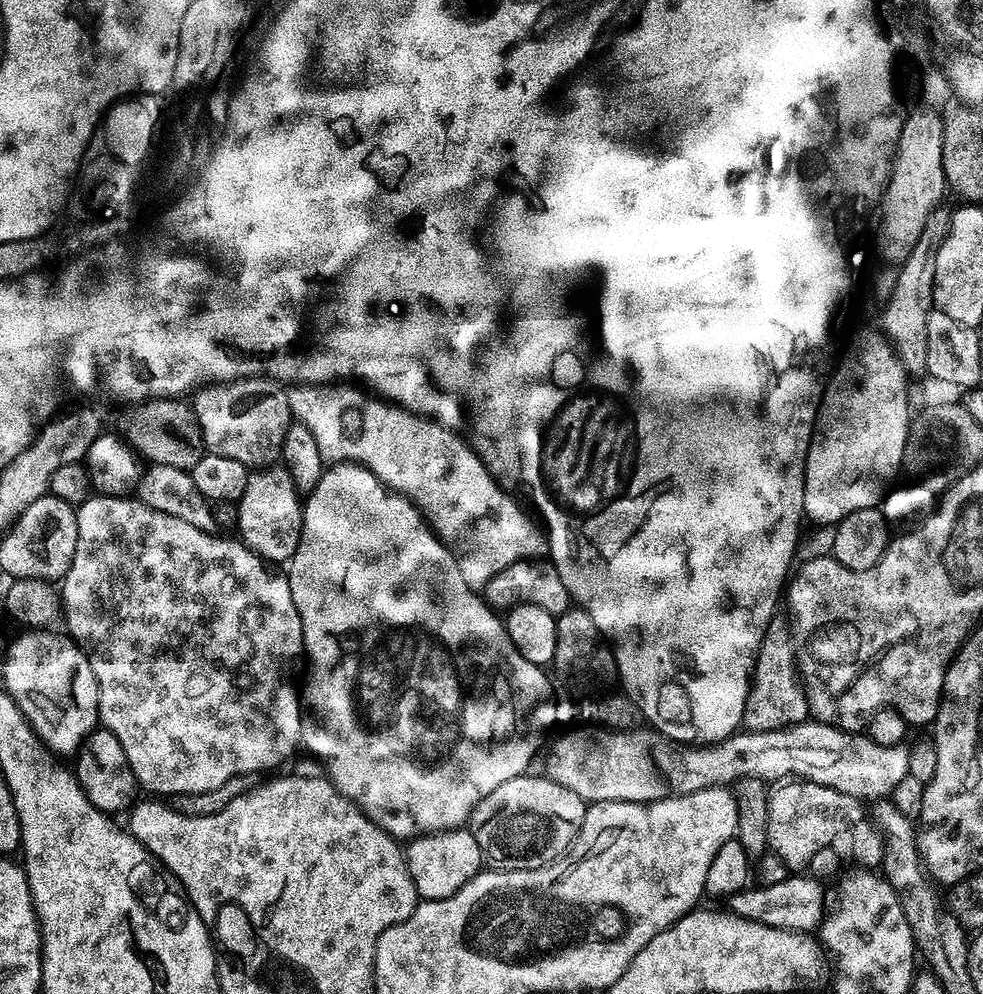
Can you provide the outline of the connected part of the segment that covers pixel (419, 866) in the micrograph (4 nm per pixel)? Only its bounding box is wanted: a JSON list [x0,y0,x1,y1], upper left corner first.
[403,826,484,900]

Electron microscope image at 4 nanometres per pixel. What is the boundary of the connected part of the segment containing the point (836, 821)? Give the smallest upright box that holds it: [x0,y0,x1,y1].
[768,777,866,871]

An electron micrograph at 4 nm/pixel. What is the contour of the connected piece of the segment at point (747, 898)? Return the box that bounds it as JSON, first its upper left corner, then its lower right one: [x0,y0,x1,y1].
[726,874,824,933]

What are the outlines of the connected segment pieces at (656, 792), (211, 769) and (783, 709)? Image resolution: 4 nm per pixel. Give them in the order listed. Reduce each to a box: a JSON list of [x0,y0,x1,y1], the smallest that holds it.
[[542,726,669,805],[58,494,304,798],[743,615,809,732]]

